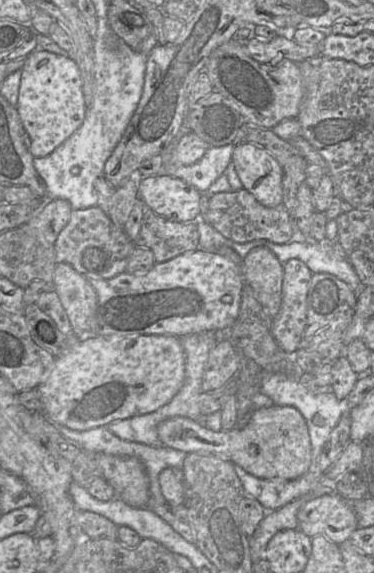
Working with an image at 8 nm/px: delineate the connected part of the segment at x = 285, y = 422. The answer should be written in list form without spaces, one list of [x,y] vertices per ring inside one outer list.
[[[273,405],[252,409],[245,425],[228,431],[212,431],[202,421],[175,417],[162,421],[157,428],[166,447],[214,455],[240,466],[247,473],[269,480],[294,480],[308,472],[313,458],[308,426],[303,415],[292,406]]]

